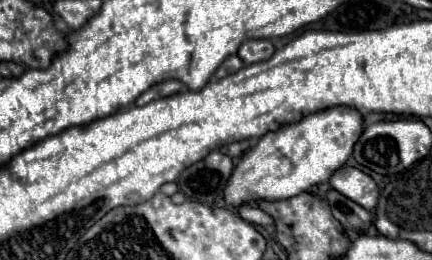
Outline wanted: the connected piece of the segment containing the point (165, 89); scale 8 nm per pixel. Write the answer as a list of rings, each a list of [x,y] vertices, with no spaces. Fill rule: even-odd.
[[[171,79],[171,81],[161,81],[161,83],[153,85],[151,89],[147,89],[147,91],[135,101],[135,105],[145,105],[145,101],[155,101],[157,97],[169,97],[169,95],[173,95],[173,93],[179,93],[181,89],[183,89],[183,83],[181,83],[181,81],[175,81],[175,79]]]

